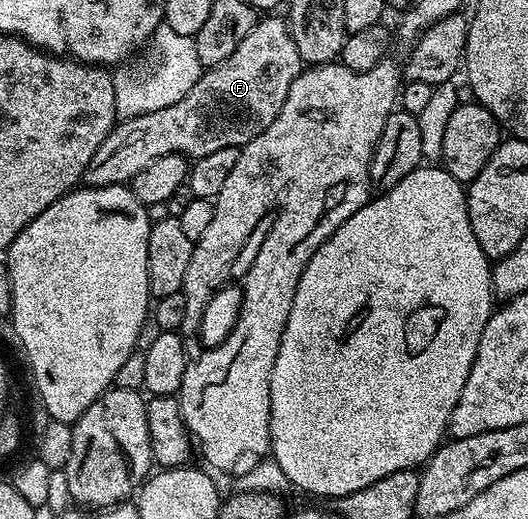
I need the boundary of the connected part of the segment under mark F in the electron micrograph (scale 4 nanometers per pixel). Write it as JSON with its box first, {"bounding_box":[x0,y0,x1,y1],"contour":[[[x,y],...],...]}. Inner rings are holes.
{"bounding_box":[81,18,304,187],"contour":[[[285,18],[262,19],[236,45],[232,57],[203,70],[190,88],[172,103],[154,110],[143,110],[131,119],[123,119],[88,161],[81,182],[87,187],[116,187],[129,184],[144,165],[156,157],[184,155],[191,160],[216,153],[216,149],[243,148],[282,112],[292,81],[303,70],[304,62],[297,43],[290,35]]]}

